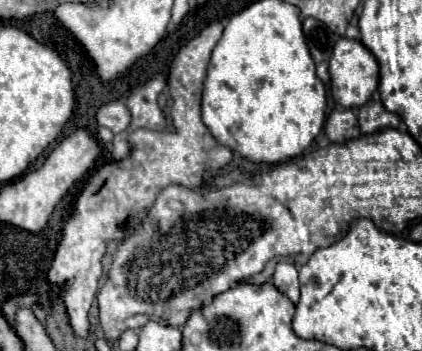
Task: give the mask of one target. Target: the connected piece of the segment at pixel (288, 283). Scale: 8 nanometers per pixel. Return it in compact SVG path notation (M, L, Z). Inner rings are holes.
M280 261L280 263L276 265L272 283L274 283L274 287L276 287L278 291L282 291L292 303L298 303L298 299L300 299L300 287L298 287L298 269L296 269L294 263Z

